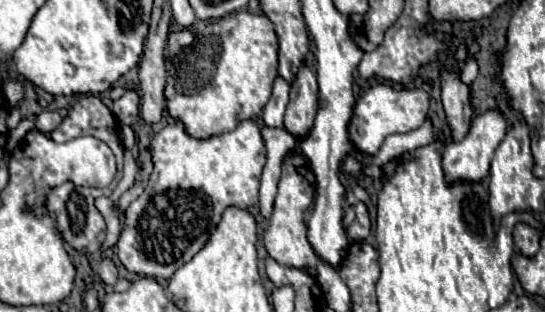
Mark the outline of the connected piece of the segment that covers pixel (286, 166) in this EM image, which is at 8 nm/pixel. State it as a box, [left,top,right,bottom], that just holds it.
[264,149,316,275]

